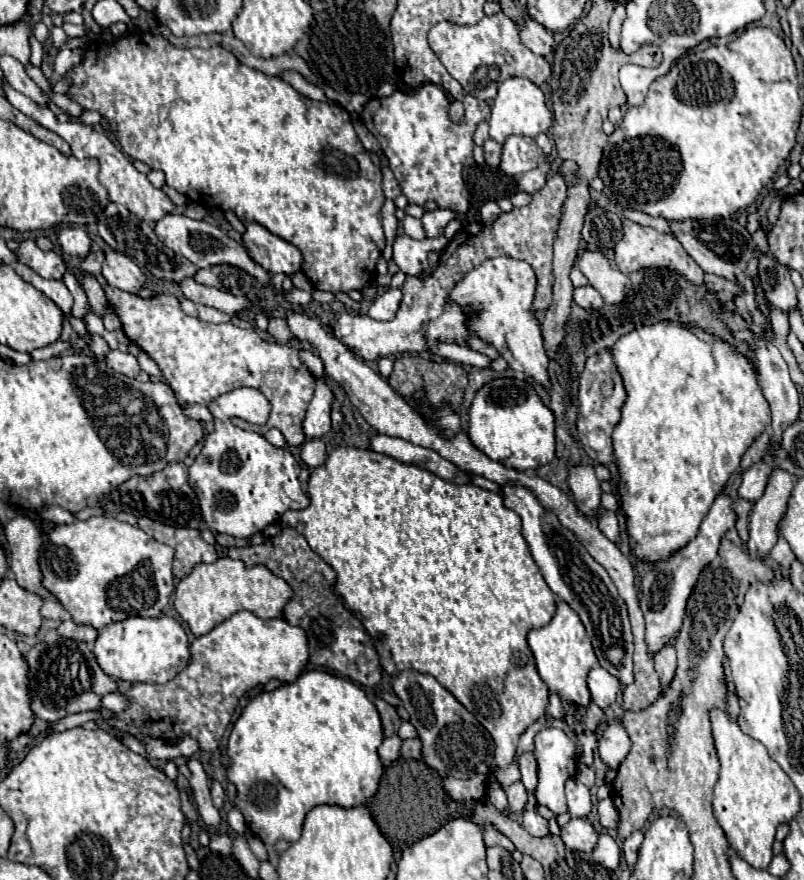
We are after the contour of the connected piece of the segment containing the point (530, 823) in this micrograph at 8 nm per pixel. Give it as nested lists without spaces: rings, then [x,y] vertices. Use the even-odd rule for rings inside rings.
[[[524,810],[522,826],[532,836],[548,836],[548,820],[542,818],[536,810]]]

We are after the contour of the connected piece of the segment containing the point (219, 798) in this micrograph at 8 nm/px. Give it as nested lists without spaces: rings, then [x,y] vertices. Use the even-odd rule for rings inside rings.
[[[216,778],[212,780],[212,786],[210,786],[210,790],[212,790],[212,800],[214,800],[214,806],[216,806],[216,808],[222,808],[226,794],[224,794],[224,788],[222,788],[222,784],[220,784]]]

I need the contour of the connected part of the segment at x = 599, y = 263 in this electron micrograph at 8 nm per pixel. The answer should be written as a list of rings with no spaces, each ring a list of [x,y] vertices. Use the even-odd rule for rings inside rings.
[[[584,250],[578,254],[576,266],[588,282],[602,294],[604,302],[620,302],[630,286],[630,278],[616,268],[600,250]]]

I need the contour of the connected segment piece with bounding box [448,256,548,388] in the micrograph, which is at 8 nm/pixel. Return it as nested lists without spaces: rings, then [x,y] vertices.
[[[498,256],[484,260],[478,268],[472,268],[450,290],[448,300],[462,308],[466,314],[466,326],[474,338],[484,340],[508,362],[516,372],[530,374],[536,382],[548,388],[548,356],[540,324],[532,310],[536,290],[536,274],[528,262]]]

